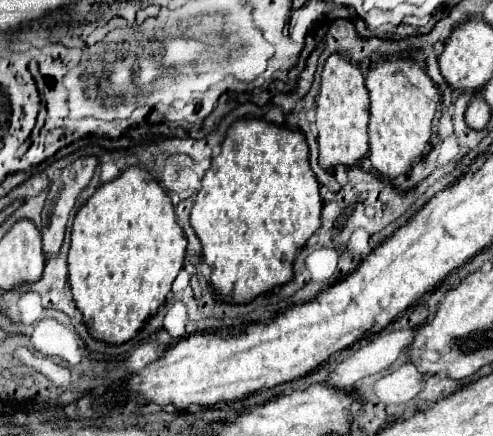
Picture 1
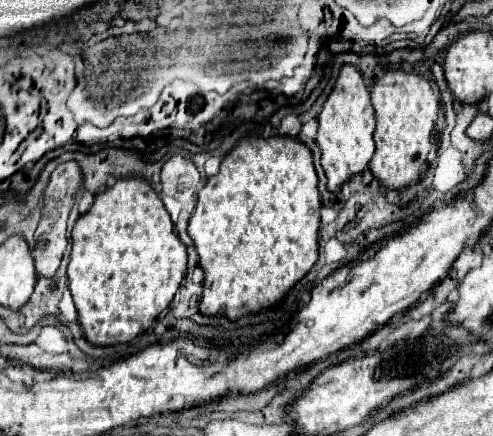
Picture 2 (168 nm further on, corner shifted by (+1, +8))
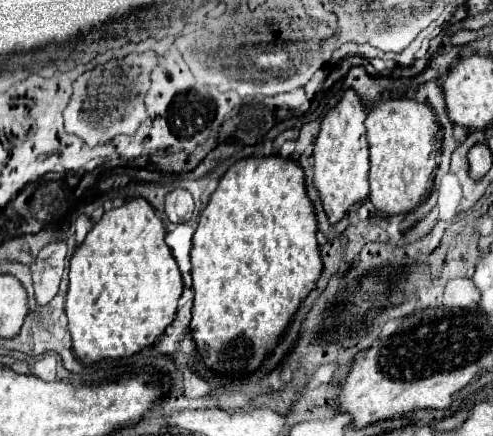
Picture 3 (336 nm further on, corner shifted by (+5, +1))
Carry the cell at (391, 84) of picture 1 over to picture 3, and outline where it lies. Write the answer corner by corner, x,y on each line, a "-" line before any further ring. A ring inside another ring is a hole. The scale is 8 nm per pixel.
389,99
367,113
365,127
371,153
369,201
385,217
413,211
429,195
433,185
433,171
439,153
439,125
435,113
425,103
413,99

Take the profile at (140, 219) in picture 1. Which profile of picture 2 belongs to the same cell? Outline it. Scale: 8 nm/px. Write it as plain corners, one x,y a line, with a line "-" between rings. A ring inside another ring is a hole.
119,178
113,186
105,188
103,192
95,194
95,200
93,200
93,206
81,214
73,226
73,232
71,232
71,242
73,242
73,250
71,250
71,260
69,260
69,270
67,270
67,278
69,278
69,290
71,290
71,296
73,296
73,302
75,302
75,308
77,308
77,314
79,314
79,324
85,332
85,338
91,342
91,344
99,344
99,346
111,346
111,344
121,344
121,342
129,342
133,340
135,336
139,336
141,332
145,332
157,318
163,310
167,310
169,302
173,300
177,288
179,288
179,282
181,278
185,276
185,268
187,268
187,250
185,246
181,244
181,240
177,238
175,234
175,226
171,222
171,216
167,212
167,208
163,206
159,194
153,190
153,186
145,180
145,178

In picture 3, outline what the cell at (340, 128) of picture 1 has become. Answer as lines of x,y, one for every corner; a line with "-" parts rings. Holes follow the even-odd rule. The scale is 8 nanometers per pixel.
347,91
335,109
321,121
321,131
313,149
313,185
319,193
329,223
339,223
353,205
369,197
369,145
365,139
365,107
355,91

